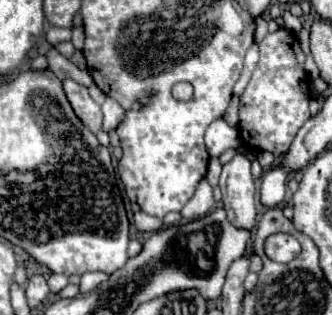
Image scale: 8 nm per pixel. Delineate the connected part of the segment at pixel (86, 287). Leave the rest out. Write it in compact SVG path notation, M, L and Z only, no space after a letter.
M86 272L80 276L80 292L90 292L104 280L108 280L108 274L104 272Z

